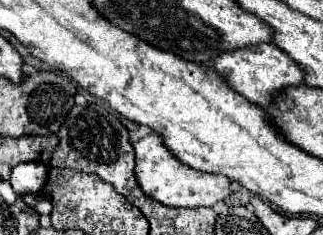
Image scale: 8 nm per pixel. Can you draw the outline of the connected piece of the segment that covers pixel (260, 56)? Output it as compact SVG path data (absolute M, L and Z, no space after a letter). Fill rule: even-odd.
M258 43L234 51L224 51L220 53L214 61L212 67L216 73L222 75L222 79L240 95L244 95L248 101L258 103L258 105L270 105L274 99L274 93L290 87L304 83L302 81L302 69L286 55L282 53L276 45L272 43Z

